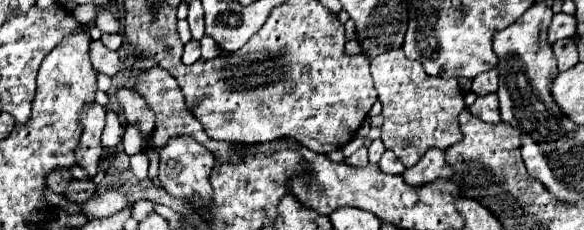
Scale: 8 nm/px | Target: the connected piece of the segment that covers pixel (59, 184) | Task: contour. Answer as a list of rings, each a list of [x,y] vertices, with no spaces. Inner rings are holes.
[[[65,169],[65,171],[55,171],[55,173],[51,173],[51,175],[47,177],[49,189],[51,189],[53,193],[57,193],[57,195],[65,195],[69,181],[73,181],[73,177],[71,177],[71,173],[69,173],[67,169]]]

